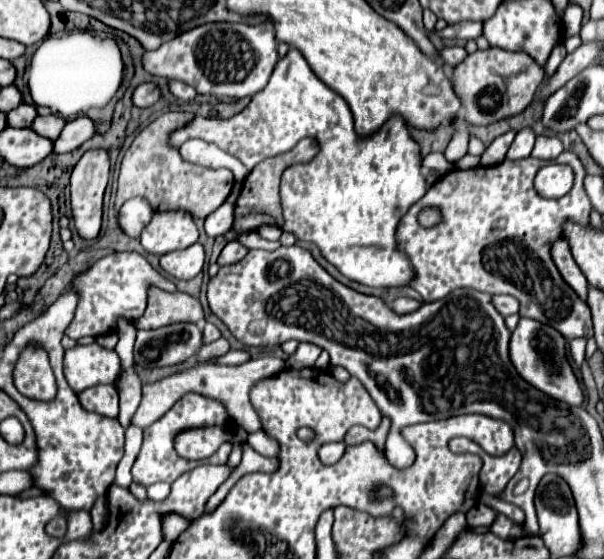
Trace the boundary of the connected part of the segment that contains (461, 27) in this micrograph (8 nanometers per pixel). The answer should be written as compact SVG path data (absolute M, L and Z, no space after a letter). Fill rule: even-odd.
M463 21L457 25L447 25L445 29L436 31L441 39L477 39L483 33L483 23L471 23Z

